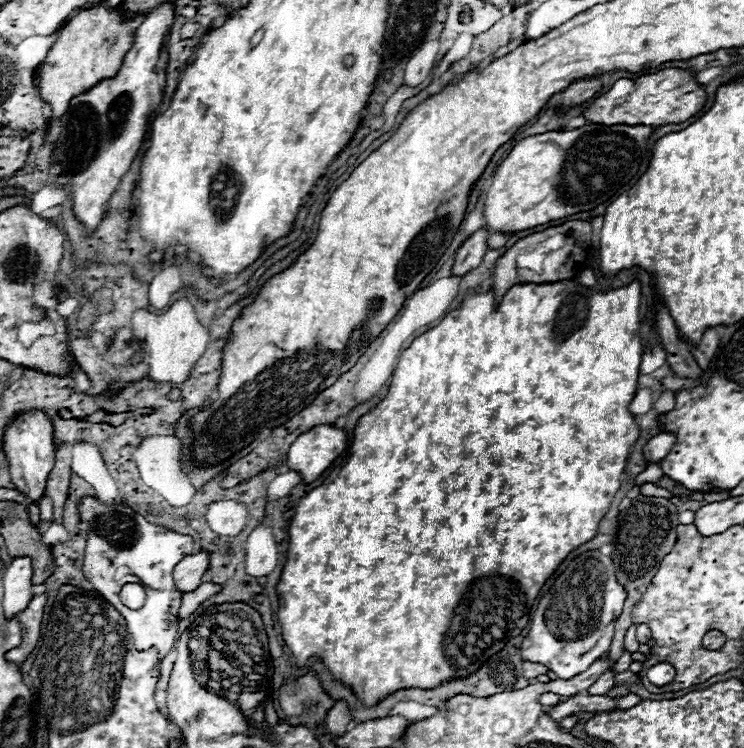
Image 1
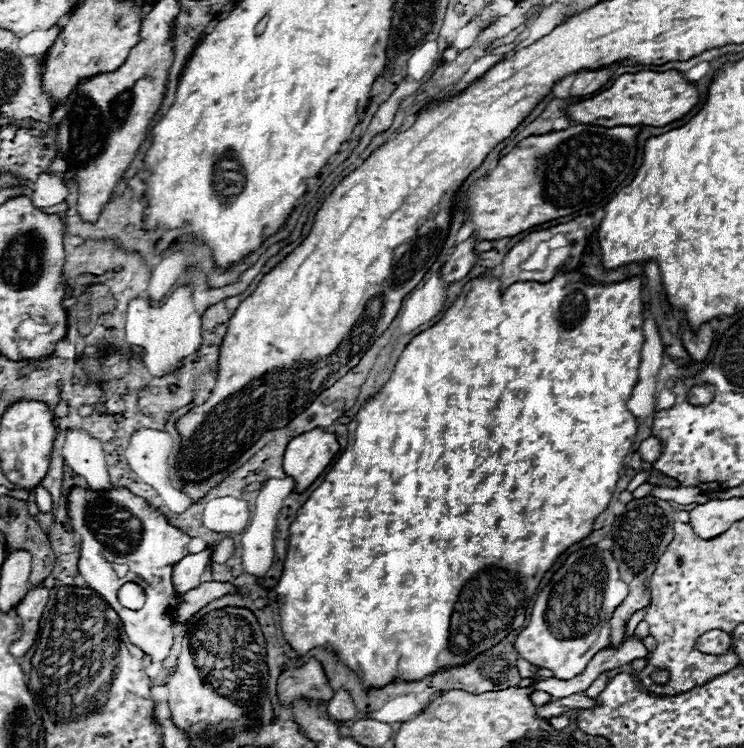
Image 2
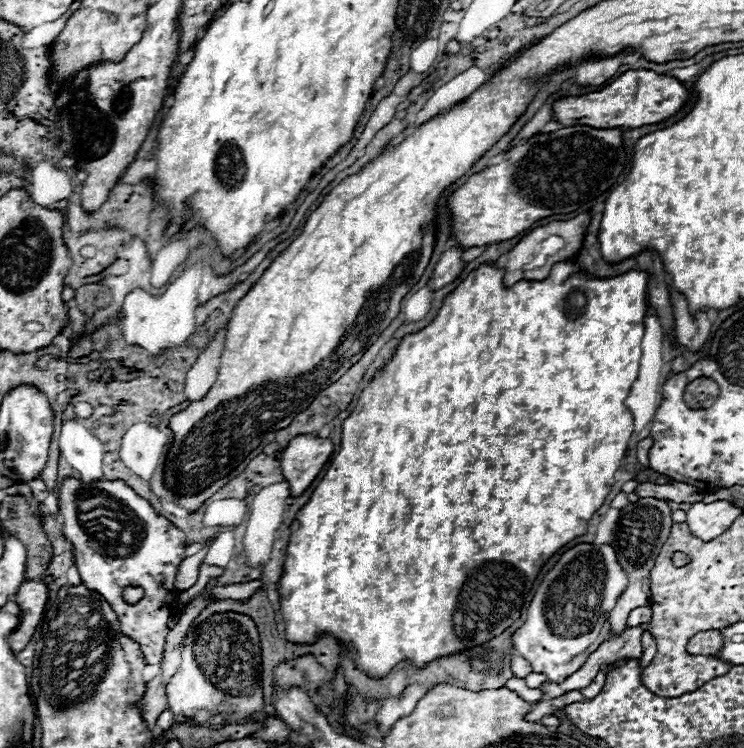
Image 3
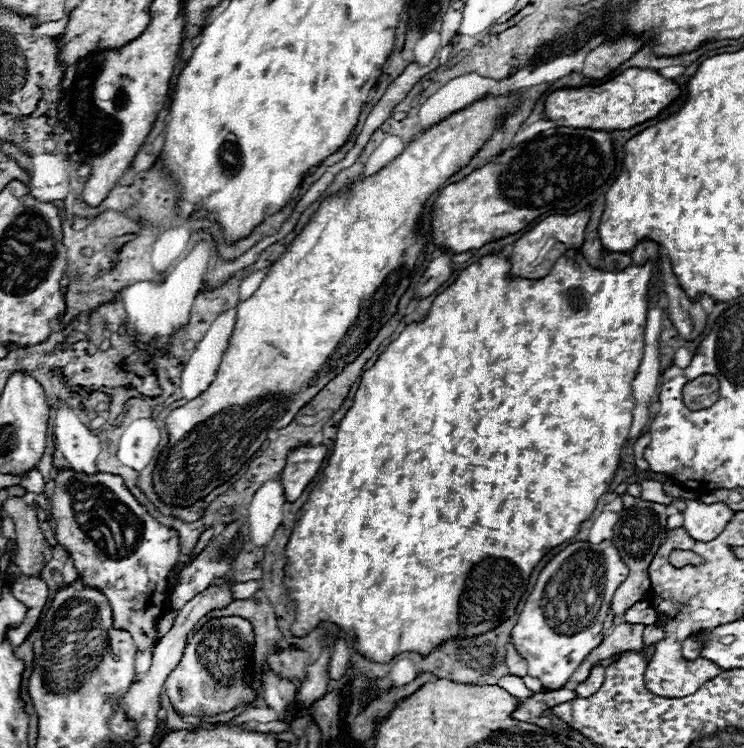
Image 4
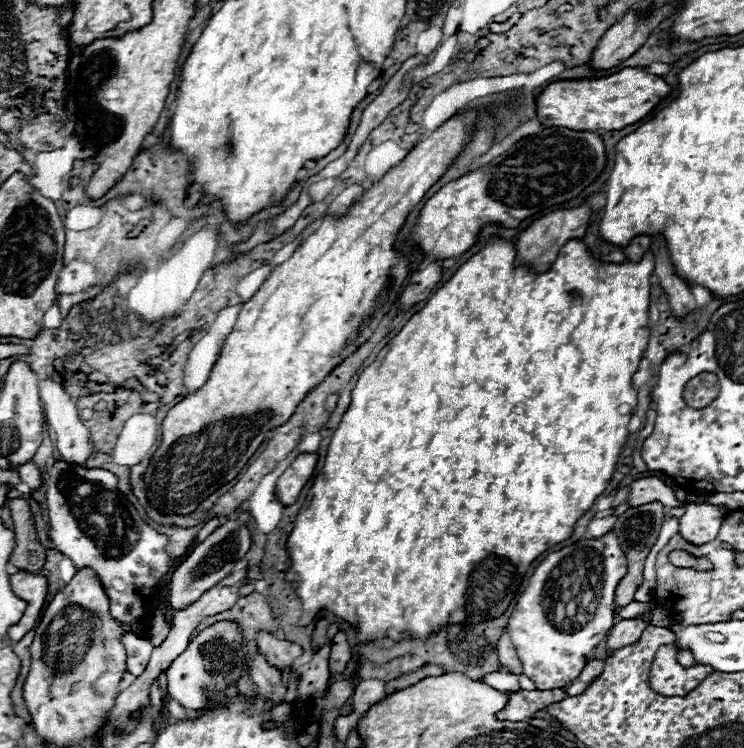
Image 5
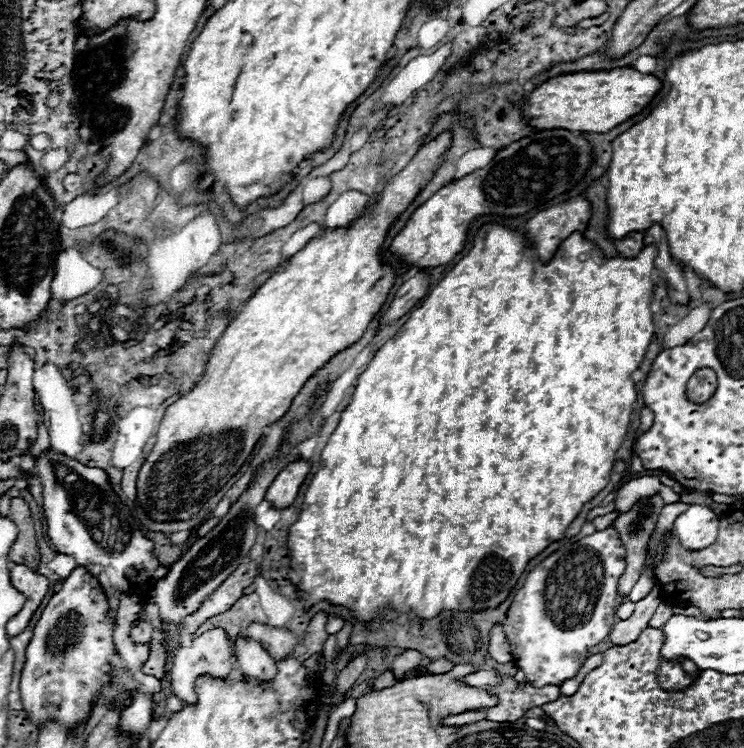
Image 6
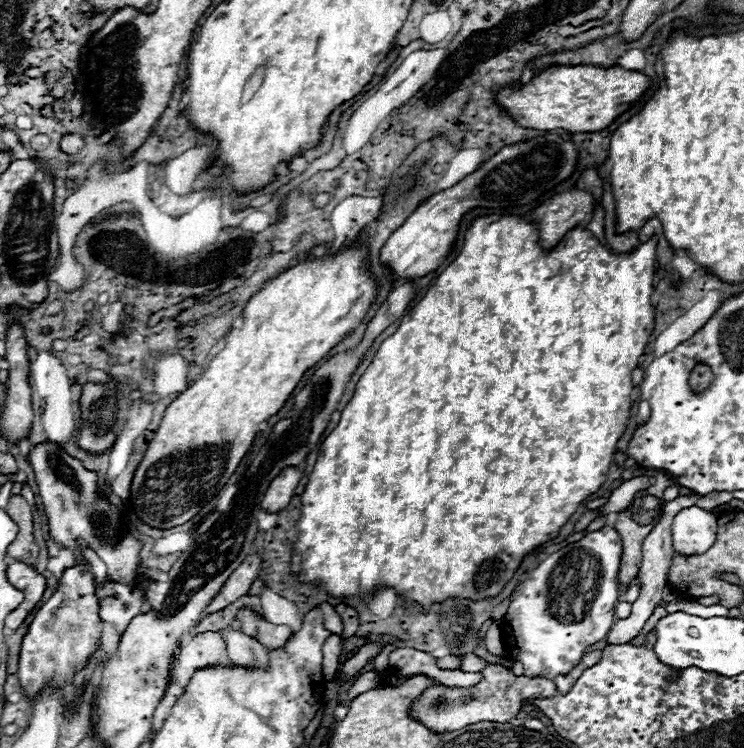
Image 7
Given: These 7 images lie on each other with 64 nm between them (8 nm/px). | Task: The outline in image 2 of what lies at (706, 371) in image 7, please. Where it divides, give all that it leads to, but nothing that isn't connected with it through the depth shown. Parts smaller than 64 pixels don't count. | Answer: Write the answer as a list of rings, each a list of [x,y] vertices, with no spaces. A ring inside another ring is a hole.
[[[696,384],[688,390],[686,394],[686,400],[692,404],[692,406],[706,406],[712,402],[714,398],[714,392],[716,388],[712,384]]]

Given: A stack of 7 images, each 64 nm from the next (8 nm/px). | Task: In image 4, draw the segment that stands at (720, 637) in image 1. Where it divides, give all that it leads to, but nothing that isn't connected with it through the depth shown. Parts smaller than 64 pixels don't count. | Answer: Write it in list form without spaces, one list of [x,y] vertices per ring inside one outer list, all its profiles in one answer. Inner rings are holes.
[[[686,638],[682,644],[682,656],[686,660],[696,660],[700,654],[700,644],[694,638]]]

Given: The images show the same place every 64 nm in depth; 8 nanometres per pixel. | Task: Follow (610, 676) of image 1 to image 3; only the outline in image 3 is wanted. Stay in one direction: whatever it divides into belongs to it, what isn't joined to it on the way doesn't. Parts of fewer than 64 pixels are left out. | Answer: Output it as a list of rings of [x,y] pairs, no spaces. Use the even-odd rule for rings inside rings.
[[[599,671],[596,675],[596,678],[586,686],[586,688],[582,688],[580,690],[580,694],[584,696],[584,698],[594,698],[600,690],[602,690],[602,686],[604,686],[606,680],[606,673],[602,673],[602,671]]]

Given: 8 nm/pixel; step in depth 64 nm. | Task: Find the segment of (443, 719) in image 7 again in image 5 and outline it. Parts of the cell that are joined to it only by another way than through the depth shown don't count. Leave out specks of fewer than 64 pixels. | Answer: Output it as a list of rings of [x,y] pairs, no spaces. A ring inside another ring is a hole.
[[[562,688],[552,690],[518,690],[518,692],[506,692],[508,702],[506,706],[496,714],[496,720],[510,720],[510,722],[522,722],[532,718],[534,712],[564,700],[568,694]]]

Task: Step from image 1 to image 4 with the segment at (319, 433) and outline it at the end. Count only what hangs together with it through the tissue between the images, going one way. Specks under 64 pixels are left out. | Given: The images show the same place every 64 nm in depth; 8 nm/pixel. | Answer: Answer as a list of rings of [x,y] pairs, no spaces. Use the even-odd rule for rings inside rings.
[[[322,444],[318,448],[300,446],[288,454],[286,466],[280,474],[286,502],[294,502],[302,494],[302,490],[308,486],[308,482],[316,476],[322,460],[326,458],[326,452],[328,452],[328,448]]]

